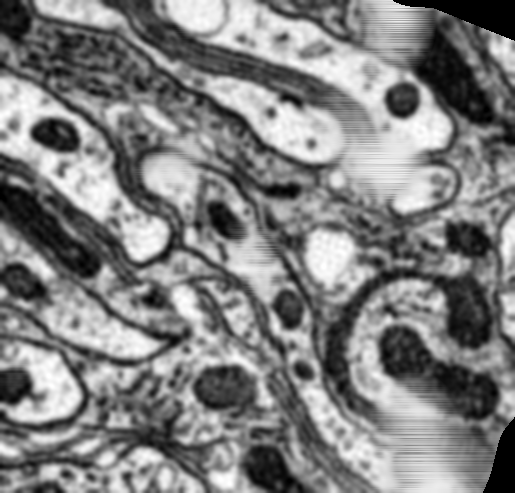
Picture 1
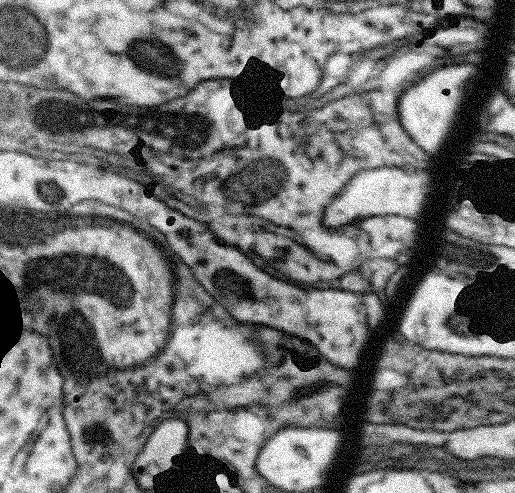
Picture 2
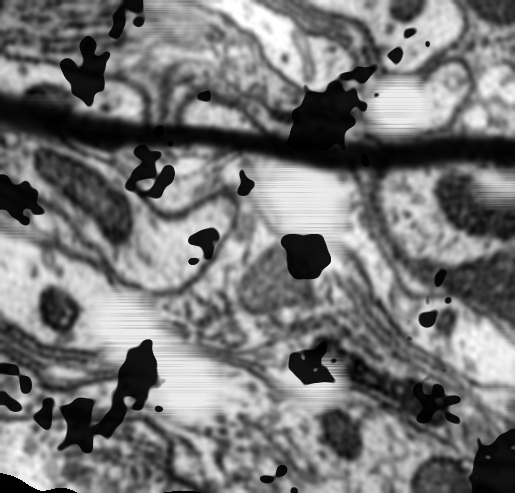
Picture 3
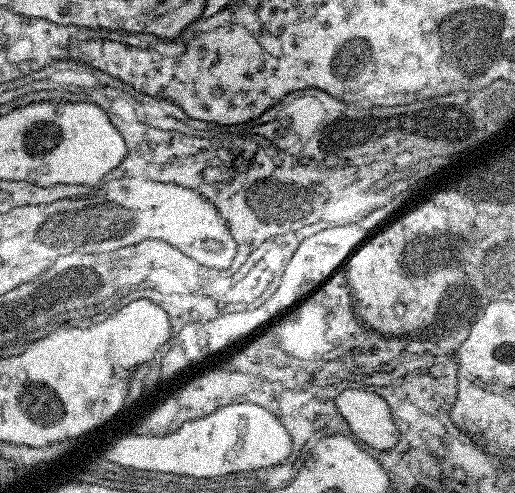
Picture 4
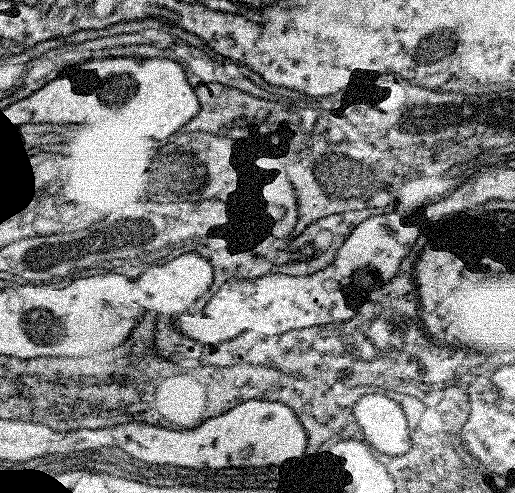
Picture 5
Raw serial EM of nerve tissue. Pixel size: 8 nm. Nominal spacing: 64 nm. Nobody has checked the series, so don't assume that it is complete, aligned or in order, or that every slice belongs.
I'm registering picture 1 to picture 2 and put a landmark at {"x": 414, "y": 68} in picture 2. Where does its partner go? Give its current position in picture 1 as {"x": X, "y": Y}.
{"x": 48, "y": 433}

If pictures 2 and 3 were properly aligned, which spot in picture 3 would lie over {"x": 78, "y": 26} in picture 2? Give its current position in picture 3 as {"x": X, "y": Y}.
{"x": 388, "y": 484}

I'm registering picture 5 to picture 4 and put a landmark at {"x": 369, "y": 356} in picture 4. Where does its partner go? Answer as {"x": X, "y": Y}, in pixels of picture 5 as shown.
{"x": 424, "y": 369}

